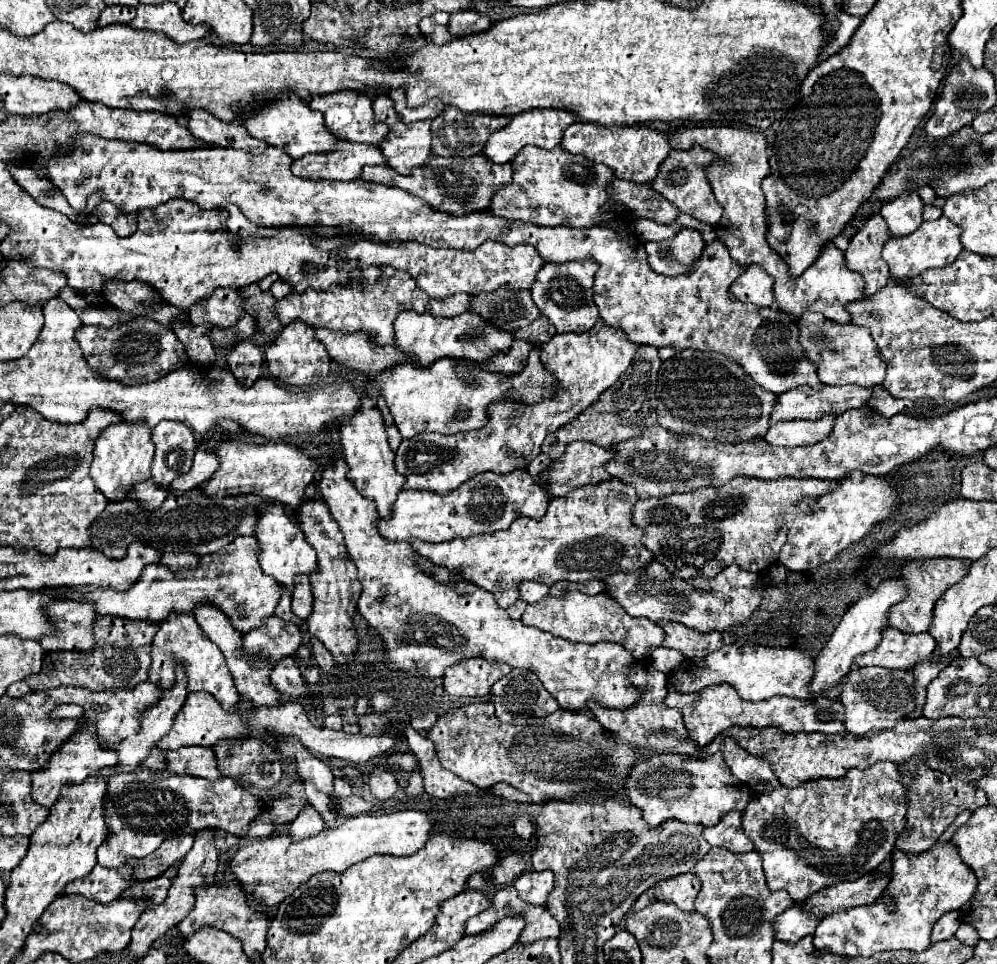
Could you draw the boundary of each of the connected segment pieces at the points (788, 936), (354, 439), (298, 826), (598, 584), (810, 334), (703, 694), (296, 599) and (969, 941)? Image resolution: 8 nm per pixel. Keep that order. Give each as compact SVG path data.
M795 903L791 909L787 909L783 915L779 915L777 921L777 939L779 941L799 941L805 935L811 935L817 927L817 917L803 917L801 903Z
M363 397L361 411L357 411L355 417L341 421L341 443L345 449L345 461L349 465L349 473L347 473L349 481L357 487L357 491L363 497L373 499L377 503L379 517L387 521L391 517L391 507L397 495L403 491L405 477L397 473L393 467L393 451L389 449L387 443L383 417L369 397Z
M307 805L299 815L297 819L291 823L291 829L289 829L289 835L291 837L311 837L315 833L319 833L319 829L323 829L325 823L321 819L321 815L315 811L313 805Z
M587 581L587 583L577 583L577 589L587 595L597 595L597 593L605 591L607 585L603 581Z
M805 313L797 321L797 325L799 325L799 341L803 345L803 351L807 353L807 357L811 357L811 361L817 363L819 379L825 385L855 383L855 385L871 387L883 383L885 361L879 355L879 349L871 339L867 327L859 327L853 323L839 325L835 321L825 319L819 313Z
M667 685L667 697L665 697L665 705L667 707L677 707L683 713L683 721L687 727L687 737L695 739L695 743L699 747L707 745L713 737L717 737L719 733L725 733L729 727L733 725L755 725L755 727L767 727L773 725L785 733L827 733L827 735L835 735L835 733L847 733L845 725L843 725L843 715L845 709L837 699L829 699L829 697L817 697L817 699L795 699L795 697L785 697L785 695L777 695L771 699L763 699L763 701L743 701L737 691L727 685L713 685L713 687L705 687L701 691L695 693L677 693L671 685Z
M299 577L299 585L295 585L295 595L293 595L293 611L297 617L305 619L313 611L313 593L311 593L311 583L307 577Z
M961 923L961 927L957 929L957 933L955 933L965 945L975 945L975 941L979 941L979 935L977 935L977 931L975 931L975 927L971 925L971 923Z

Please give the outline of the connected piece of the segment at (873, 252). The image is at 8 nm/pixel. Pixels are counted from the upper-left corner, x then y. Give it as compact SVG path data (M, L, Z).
M873 215L849 241L849 247L845 251L847 267L863 275L869 295L887 285L889 269L887 263L881 259L881 247L889 237L891 235L887 233L887 223L883 221L883 217Z

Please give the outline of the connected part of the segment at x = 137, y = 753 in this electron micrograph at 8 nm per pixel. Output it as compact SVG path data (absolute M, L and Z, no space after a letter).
M179 661L179 663L175 665L175 685L169 687L169 689L159 689L159 691L161 691L159 701L153 703L151 707L147 707L147 709L141 713L141 717L139 717L139 721L141 721L139 731L137 731L133 737L127 737L127 739L123 739L123 741L119 741L119 743L115 743L115 745L107 745L107 749L115 751L115 753L119 755L119 763L113 765L113 767L109 767L109 771L113 771L113 773L135 771L135 769L141 767L141 763L147 759L147 755L149 755L151 749L157 745L157 741L159 741L161 737L165 737L165 735L171 731L173 721L175 721L175 717L177 717L177 713L179 713L179 709L183 707L185 697L187 697L185 663Z

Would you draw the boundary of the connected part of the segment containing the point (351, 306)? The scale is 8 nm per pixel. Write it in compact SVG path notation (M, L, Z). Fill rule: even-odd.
M387 269L383 281L379 285L371 285L371 289L359 289L359 285L351 285L349 289L329 289L327 293L295 293L291 291L283 301L275 303L275 311L283 325L289 325L295 319L305 321L311 327L323 327L329 331L339 333L371 333L375 345L395 345L393 321L401 311L417 311L417 313L431 313L439 317L455 317L461 311L469 309L469 297L455 295L447 301L431 301L424 291L415 283L409 273Z

